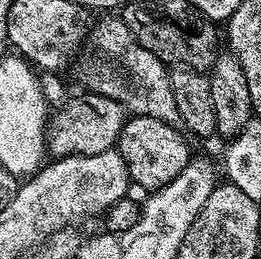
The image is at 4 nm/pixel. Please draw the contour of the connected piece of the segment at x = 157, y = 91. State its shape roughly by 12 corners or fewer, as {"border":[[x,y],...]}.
{"border":[[123,17],[87,35],[84,82],[129,115],[179,123],[169,67]]}

